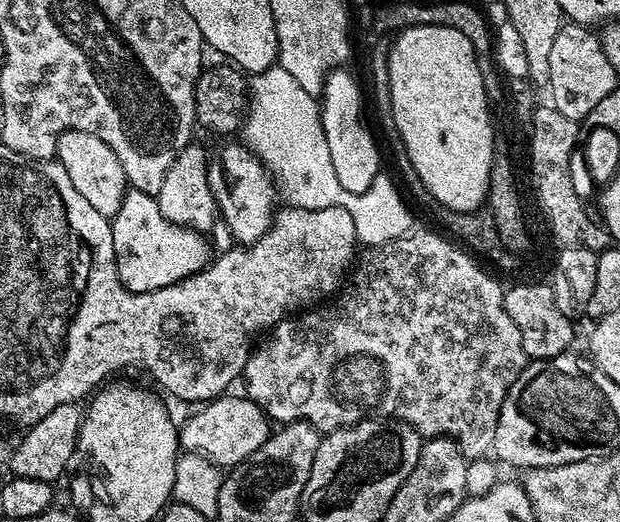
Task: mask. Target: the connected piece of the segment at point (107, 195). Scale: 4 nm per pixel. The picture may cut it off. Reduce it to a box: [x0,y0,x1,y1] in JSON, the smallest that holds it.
[56,130,130,220]

